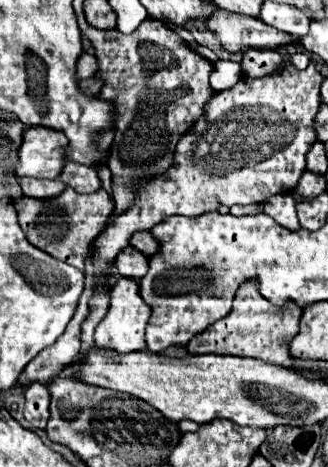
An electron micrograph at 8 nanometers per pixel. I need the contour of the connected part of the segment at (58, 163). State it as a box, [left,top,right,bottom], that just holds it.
[18,127,68,179]

